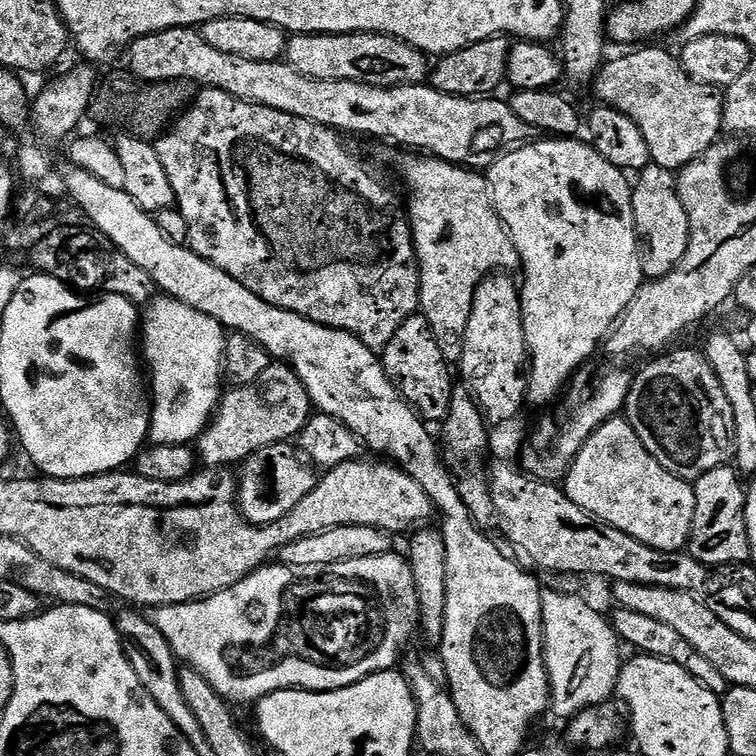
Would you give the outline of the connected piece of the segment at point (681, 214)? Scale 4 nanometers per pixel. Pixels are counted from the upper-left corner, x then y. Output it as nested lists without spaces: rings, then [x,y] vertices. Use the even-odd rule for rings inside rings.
[[[650,163],[638,173],[632,184],[636,237],[640,240],[640,261],[645,281],[657,280],[670,274],[678,262],[686,258],[686,246],[690,242],[690,218],[686,218],[686,206],[682,206],[682,198],[676,189],[676,178],[677,173],[673,169]]]

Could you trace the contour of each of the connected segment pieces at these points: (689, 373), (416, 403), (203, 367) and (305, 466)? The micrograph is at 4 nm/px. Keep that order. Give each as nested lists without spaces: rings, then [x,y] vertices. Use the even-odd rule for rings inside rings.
[[[692,348],[672,351],[649,359],[652,361],[640,373],[635,373],[626,405],[626,419],[634,434],[638,434],[642,446],[650,450],[652,457],[662,467],[678,478],[695,482],[702,474],[710,474],[710,470],[725,467],[733,459],[734,410],[726,398],[726,390],[722,390],[722,382],[718,382],[718,374],[710,366],[703,351],[696,349],[695,352]]]
[[[423,314],[406,318],[406,322],[398,326],[398,334],[394,334],[384,348],[382,363],[390,382],[421,418],[428,422],[443,422],[448,417],[454,387],[452,372],[448,369],[451,368],[450,361],[444,357],[442,350],[438,350],[434,330],[430,330],[430,322],[426,322]]]
[[[157,295],[156,299],[143,309],[142,360],[146,365],[147,375],[150,377],[150,407],[152,410],[150,440],[153,445],[191,445],[204,433],[222,395],[220,380],[225,379],[225,343],[226,330],[218,321],[210,318],[210,314],[202,314],[198,310],[186,306],[173,296]]]
[[[285,442],[255,452],[244,461],[238,479],[240,513],[252,524],[269,524],[290,514],[290,510],[294,510],[294,506],[298,506],[298,502],[302,502],[302,498],[314,490],[318,472],[291,443]]]

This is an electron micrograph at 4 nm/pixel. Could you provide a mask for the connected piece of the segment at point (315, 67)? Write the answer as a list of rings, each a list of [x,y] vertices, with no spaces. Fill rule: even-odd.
[[[322,32],[319,34],[296,34],[288,41],[287,63],[319,80],[345,80],[346,82],[366,82],[370,86],[393,88],[399,84],[423,84],[430,76],[430,60],[425,53],[393,36],[377,32]]]

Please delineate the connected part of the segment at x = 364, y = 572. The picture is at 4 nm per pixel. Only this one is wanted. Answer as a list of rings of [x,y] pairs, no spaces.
[[[390,551],[381,556],[354,558],[346,562],[330,562],[326,566],[286,566],[279,562],[272,562],[259,568],[256,572],[251,572],[246,578],[242,578],[242,582],[221,592],[215,592],[205,600],[192,600],[188,604],[151,609],[150,619],[154,626],[158,626],[158,630],[162,630],[166,642],[170,642],[177,661],[181,665],[198,669],[208,679],[210,686],[214,686],[214,690],[218,690],[218,694],[222,694],[224,699],[229,702],[236,702],[239,696],[249,702],[255,702],[262,699],[263,696],[268,696],[271,692],[287,688],[298,688],[305,692],[338,690],[359,680],[364,680],[375,672],[387,672],[395,669],[400,651],[407,646],[412,631],[414,633],[417,631],[420,623],[420,607],[414,578],[407,559],[403,555],[396,555],[395,551]]]

